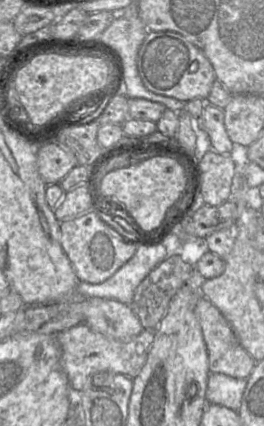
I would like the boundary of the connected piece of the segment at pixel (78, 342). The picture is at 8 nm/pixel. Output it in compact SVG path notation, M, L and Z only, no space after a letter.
M78 324L56 335L61 349L61 366L67 375L73 393L87 390L91 387L92 378L97 373L120 373L134 379L142 370L147 361L149 350L155 338L155 330L144 329L139 335L129 341L120 341L93 331L86 324Z

